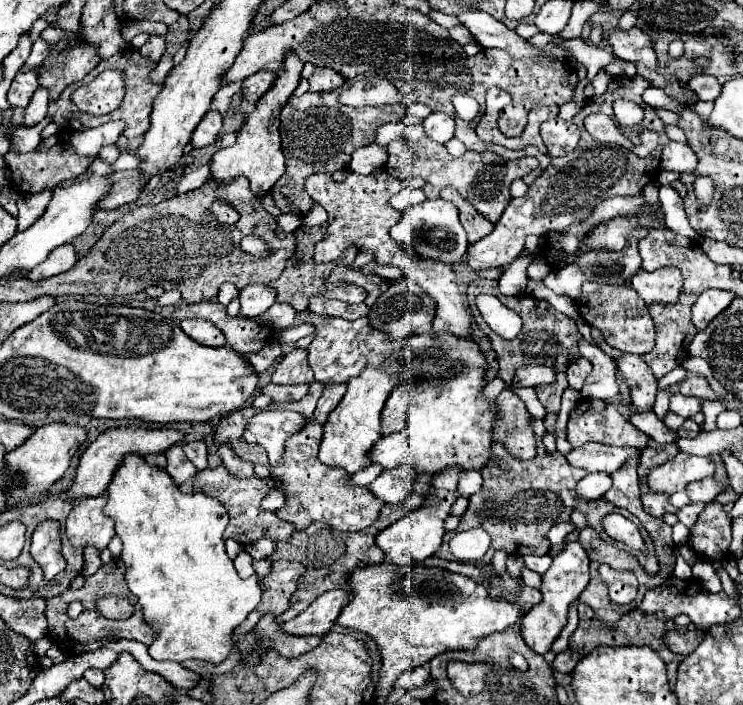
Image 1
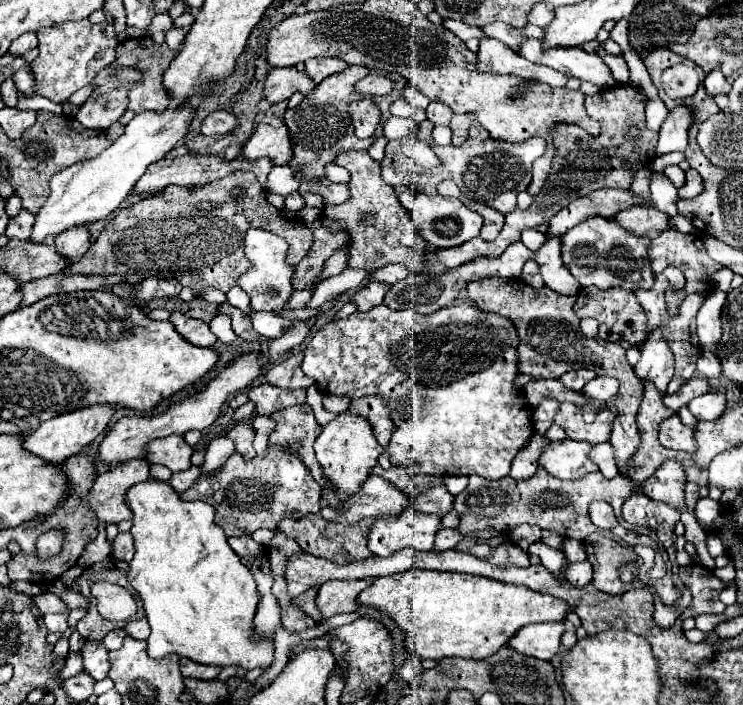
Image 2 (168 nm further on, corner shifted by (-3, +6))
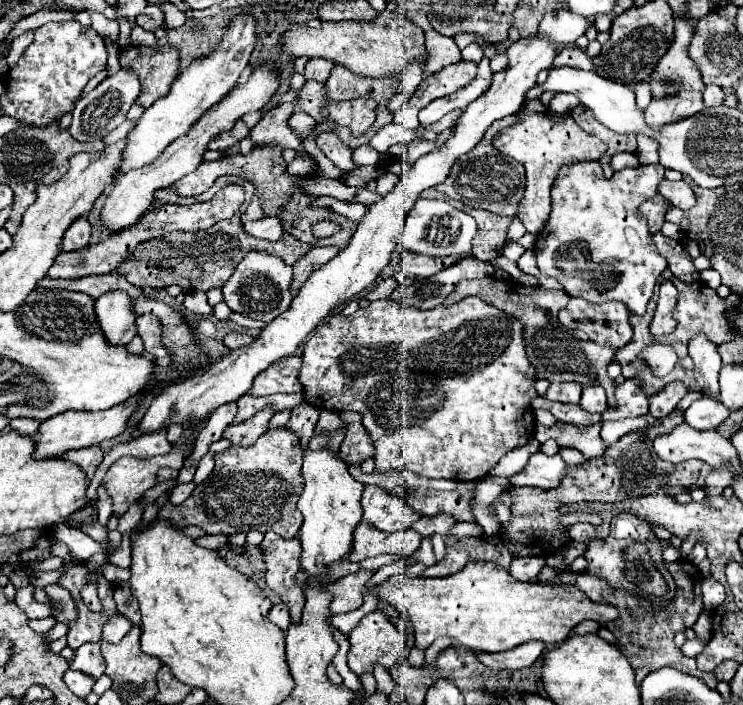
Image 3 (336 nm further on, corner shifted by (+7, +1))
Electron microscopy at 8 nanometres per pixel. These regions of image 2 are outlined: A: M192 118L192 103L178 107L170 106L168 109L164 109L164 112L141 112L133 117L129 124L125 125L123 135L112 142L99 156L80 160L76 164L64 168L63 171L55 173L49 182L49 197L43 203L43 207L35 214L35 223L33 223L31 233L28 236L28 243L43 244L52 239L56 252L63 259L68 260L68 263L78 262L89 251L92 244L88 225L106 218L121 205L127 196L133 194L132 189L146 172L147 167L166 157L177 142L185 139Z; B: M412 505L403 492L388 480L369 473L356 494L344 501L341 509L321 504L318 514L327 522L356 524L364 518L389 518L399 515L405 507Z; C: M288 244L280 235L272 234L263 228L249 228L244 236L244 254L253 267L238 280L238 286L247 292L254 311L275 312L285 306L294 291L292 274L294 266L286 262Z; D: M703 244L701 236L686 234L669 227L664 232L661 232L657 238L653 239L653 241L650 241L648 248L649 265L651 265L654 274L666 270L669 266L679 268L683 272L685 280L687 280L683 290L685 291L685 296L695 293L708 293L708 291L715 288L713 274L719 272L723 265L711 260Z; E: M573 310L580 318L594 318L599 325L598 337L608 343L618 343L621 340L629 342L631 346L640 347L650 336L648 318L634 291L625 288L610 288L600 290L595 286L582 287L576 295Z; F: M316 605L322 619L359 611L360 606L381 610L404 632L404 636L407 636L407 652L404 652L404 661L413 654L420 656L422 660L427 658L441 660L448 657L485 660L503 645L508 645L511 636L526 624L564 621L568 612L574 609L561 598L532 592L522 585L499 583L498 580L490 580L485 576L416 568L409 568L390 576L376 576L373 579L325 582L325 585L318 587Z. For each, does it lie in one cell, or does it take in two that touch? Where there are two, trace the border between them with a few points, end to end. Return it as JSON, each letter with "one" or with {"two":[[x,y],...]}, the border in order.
{"A":{"two":[[87,226],[70,227],[51,238]]},"B":"one","C":"one","D":"one","E":"one","F":{"two":[[372,579],[356,596],[355,602],[359,606]]}}

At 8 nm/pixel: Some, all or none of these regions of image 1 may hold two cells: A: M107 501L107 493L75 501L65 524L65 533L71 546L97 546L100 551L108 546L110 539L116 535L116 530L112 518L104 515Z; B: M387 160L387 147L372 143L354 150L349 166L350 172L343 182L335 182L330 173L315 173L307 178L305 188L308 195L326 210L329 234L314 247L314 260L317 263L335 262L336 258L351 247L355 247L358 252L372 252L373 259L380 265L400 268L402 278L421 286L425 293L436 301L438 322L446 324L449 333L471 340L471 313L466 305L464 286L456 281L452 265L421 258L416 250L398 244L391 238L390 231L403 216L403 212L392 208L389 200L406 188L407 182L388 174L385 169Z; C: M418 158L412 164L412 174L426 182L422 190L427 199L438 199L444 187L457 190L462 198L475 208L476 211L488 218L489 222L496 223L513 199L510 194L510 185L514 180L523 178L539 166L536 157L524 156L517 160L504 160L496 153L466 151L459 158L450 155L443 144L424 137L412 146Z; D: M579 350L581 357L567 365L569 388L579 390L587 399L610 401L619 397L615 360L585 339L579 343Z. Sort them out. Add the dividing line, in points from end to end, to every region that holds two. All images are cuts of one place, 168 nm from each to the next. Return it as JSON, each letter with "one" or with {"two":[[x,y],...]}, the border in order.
{"A":"one","B":{"two":[[384,167],[377,167],[366,174],[350,171]]},"C":"one","D":{"two":[[581,357],[584,357],[589,362],[591,371],[585,377],[579,390]]}}

